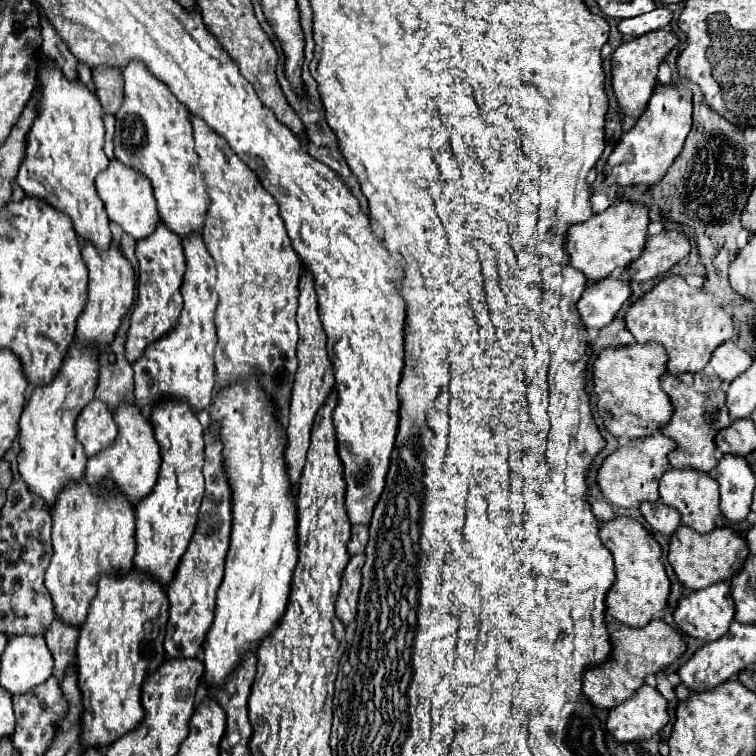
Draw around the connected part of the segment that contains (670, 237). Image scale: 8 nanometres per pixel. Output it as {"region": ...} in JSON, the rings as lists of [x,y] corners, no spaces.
{"region":[[[662,231],[660,235],[648,237],[644,253],[632,261],[626,269],[630,273],[630,279],[634,281],[650,281],[662,273],[666,273],[670,267],[674,267],[678,261],[682,261],[690,253],[690,241],[682,231]]]}

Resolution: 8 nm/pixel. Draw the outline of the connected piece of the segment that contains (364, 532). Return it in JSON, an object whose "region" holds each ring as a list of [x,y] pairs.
{"region":[[[352,527],[352,539],[348,543],[350,555],[364,553],[366,543],[368,543],[368,527]]]}

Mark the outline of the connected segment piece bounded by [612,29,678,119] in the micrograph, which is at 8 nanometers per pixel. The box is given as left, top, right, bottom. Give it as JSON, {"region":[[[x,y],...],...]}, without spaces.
{"region":[[[660,29],[660,31],[650,31],[638,39],[630,39],[612,53],[612,87],[616,101],[624,113],[634,115],[636,119],[644,113],[656,85],[658,65],[664,61],[664,57],[676,43],[678,43],[676,33]]]}

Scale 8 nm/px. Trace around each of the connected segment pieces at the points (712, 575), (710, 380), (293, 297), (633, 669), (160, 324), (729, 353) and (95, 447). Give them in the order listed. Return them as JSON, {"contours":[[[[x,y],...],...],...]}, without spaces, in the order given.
{"contours":[[[[680,525],[676,533],[670,537],[668,561],[680,583],[690,591],[698,591],[718,581],[732,579],[742,569],[746,557],[748,557],[748,545],[744,537],[730,527],[716,527],[712,533],[700,535],[694,529]]],[[[682,373],[662,377],[662,389],[668,393],[674,415],[672,421],[662,429],[662,433],[678,443],[678,449],[668,455],[668,461],[674,469],[696,469],[696,471],[712,471],[716,467],[714,457],[714,437],[720,429],[730,425],[726,393],[722,391],[722,381],[718,377],[706,377],[702,373]]],[[[190,113],[190,123],[194,127],[194,139],[196,139],[194,149],[200,157],[200,169],[202,169],[204,185],[210,197],[202,237],[218,269],[216,291],[218,291],[220,303],[216,309],[216,327],[218,327],[218,345],[216,345],[216,357],[214,357],[216,379],[224,387],[224,385],[230,385],[230,381],[238,381],[246,373],[262,373],[262,385],[266,393],[278,405],[278,417],[282,417],[284,409],[288,407],[290,389],[292,389],[294,373],[298,367],[296,307],[298,307],[298,279],[302,271],[302,261],[294,253],[294,247],[286,233],[276,199],[262,187],[258,175],[200,117],[194,117]]],[[[654,619],[640,629],[626,627],[624,623],[614,621],[608,627],[608,633],[614,647],[610,661],[584,673],[584,695],[590,699],[594,707],[606,711],[618,707],[618,703],[632,697],[634,691],[644,685],[648,675],[664,671],[686,651],[686,641],[682,639],[682,635],[660,619]]],[[[162,221],[158,229],[150,235],[138,241],[136,245],[136,257],[140,263],[138,269],[138,301],[130,317],[130,329],[126,335],[126,357],[128,361],[136,361],[144,349],[164,337],[178,321],[182,311],[182,295],[180,285],[186,271],[186,261],[182,253],[182,243],[176,233],[172,233]]],[[[728,341],[724,345],[720,345],[712,359],[710,359],[710,367],[712,371],[724,381],[724,383],[730,383],[734,381],[738,375],[742,375],[748,367],[752,365],[752,357],[740,349],[734,341]]],[[[98,399],[90,401],[76,417],[76,439],[82,443],[88,457],[114,443],[118,427],[112,419],[112,411]]]]}

